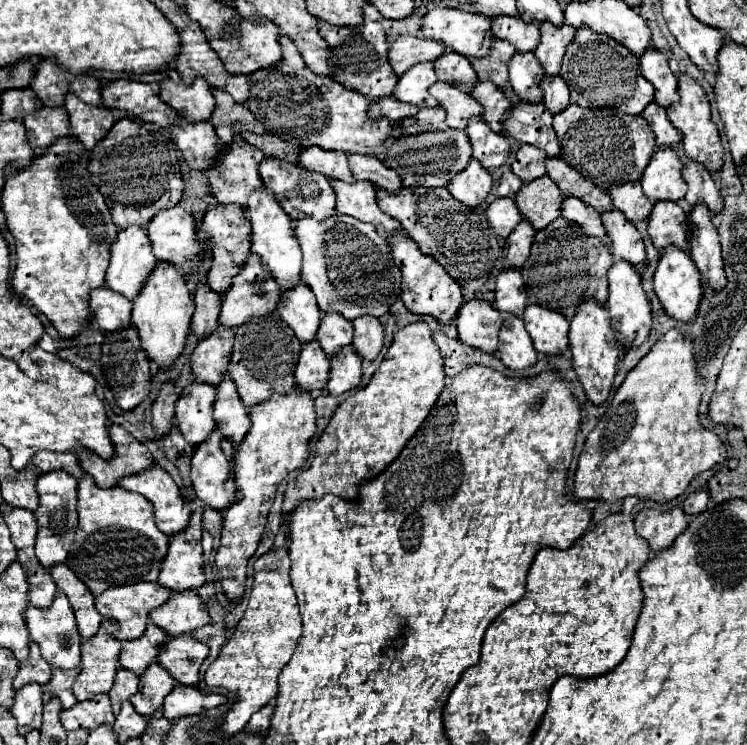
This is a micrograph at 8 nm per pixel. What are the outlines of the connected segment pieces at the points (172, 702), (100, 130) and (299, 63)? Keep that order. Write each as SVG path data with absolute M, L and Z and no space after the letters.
M178 683L172 689L172 693L164 699L164 717L168 721L176 721L180 717L204 713L206 709L220 707L224 703L226 703L226 699L222 695L216 695L216 693L206 695L206 693L200 693L194 687Z
M76 95L66 97L66 111L70 115L72 135L76 135L86 149L92 149L100 139L104 139L114 125L110 109L82 103Z
M280 37L280 43L284 61L272 69L260 69L250 75L248 109L266 131L276 133L276 137L282 137L284 141L296 143L300 149L320 147L326 151L350 151L350 155L376 155L378 147L392 137L390 121L372 121L368 117L370 103L364 95L342 87L334 79L312 73L288 37Z

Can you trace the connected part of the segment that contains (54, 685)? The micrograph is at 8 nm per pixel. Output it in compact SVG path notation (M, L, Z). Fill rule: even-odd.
M52 669L52 677L50 681L43 687L44 691L51 693L53 697L57 697L62 701L64 709L70 709L72 705L76 705L76 697L72 693L72 683L78 677L80 669Z

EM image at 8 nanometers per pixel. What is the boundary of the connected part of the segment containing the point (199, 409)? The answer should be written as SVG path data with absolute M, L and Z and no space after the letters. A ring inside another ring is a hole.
M194 381L182 391L180 401L176 403L176 425L184 439L194 447L204 443L216 429L216 419L212 415L214 397L216 389L212 385Z

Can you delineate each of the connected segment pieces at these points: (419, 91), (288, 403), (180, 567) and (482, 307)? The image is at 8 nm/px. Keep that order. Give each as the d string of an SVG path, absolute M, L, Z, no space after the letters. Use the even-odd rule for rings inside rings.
M414 65L404 77L400 77L394 97L402 103L412 103L416 107L436 107L438 101L428 93L428 89L438 81L434 65Z
M292 387L292 391L288 391L286 395L272 395L268 401L254 405L250 421L252 427L248 431L248 437L244 437L234 459L238 497L230 505L230 509L224 511L222 545L216 553L220 583L224 585L226 593L236 595L232 599L240 599L240 591L246 581L246 565L258 549L278 485L288 477L288 473L300 469L310 457L308 443L316 433L314 401L310 393Z
M200 511L192 513L188 527L170 537L170 547L160 565L158 583L170 591L196 591L204 585L202 569L202 515Z
M472 299L464 303L456 317L460 341L484 353L496 353L498 331L502 323L504 317L482 299Z

